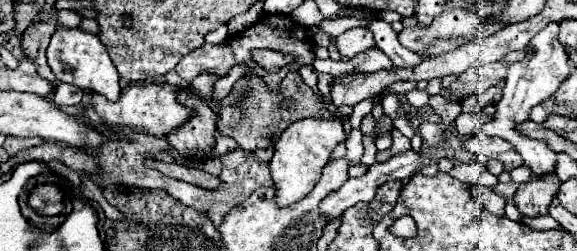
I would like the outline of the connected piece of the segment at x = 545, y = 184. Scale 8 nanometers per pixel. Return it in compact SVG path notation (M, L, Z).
M556 174L534 176L518 186L514 202L524 216L540 216L548 212L548 206L558 194L558 188L560 188L560 178Z

